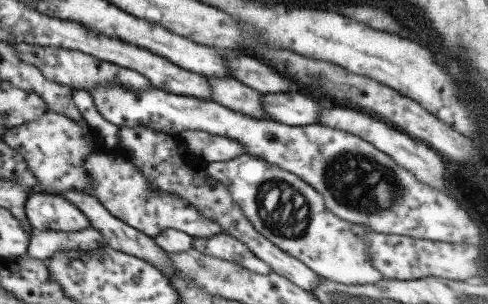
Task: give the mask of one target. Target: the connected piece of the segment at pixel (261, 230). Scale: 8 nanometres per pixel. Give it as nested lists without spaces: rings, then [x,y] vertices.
[[[246,153],[234,156],[232,159],[207,162],[205,170],[208,176],[226,187],[232,201],[243,211],[242,215],[262,237],[271,241],[290,257],[301,261],[316,275],[346,285],[373,284],[384,279],[367,257],[363,243],[365,226],[338,219],[324,207],[323,197],[296,175]]]

